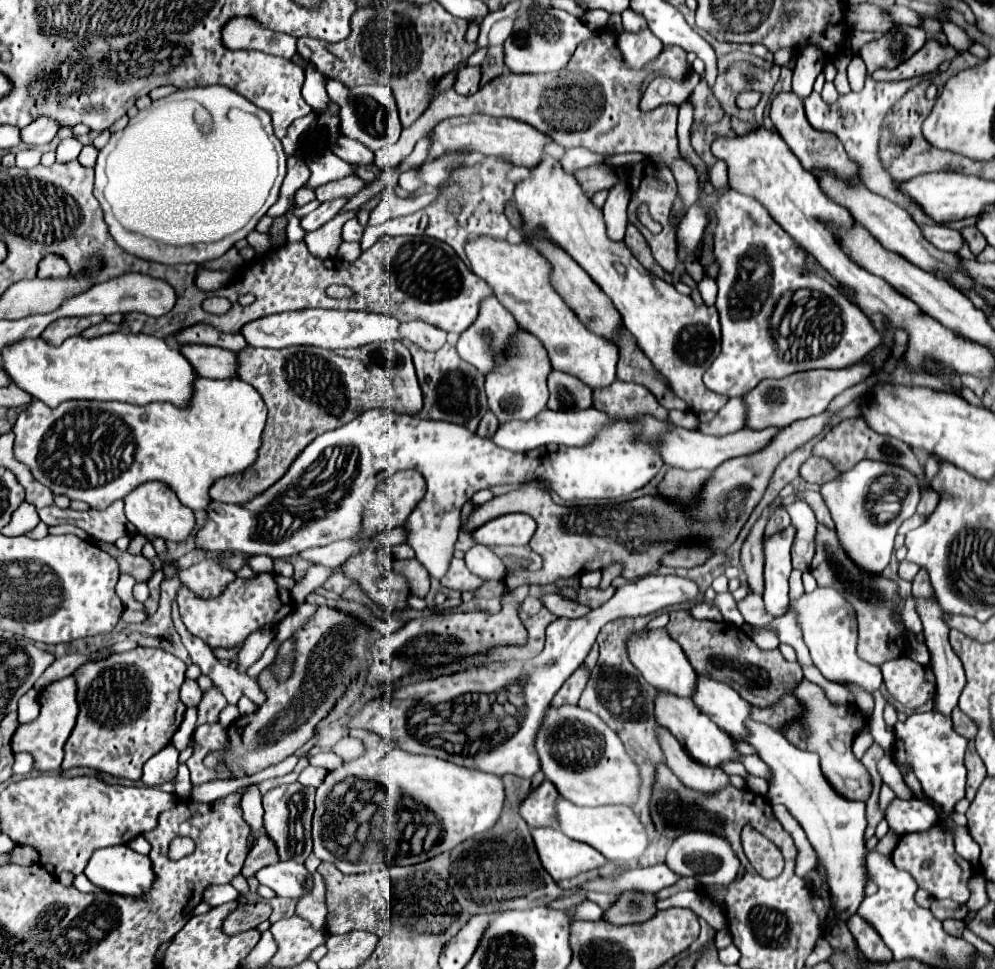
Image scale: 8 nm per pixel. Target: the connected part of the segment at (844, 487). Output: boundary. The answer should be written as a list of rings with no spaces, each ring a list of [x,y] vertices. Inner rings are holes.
[[[864,459],[860,461],[858,465],[854,465],[852,469],[844,471],[836,481],[828,481],[822,485],[820,489],[830,513],[832,513],[832,519],[836,523],[836,533],[838,533],[838,539],[844,547],[844,551],[848,553],[848,557],[860,565],[862,569],[866,571],[872,571],[872,573],[882,573],[884,567],[888,565],[890,561],[890,555],[892,555],[892,549],[894,549],[894,537],[896,537],[896,531],[900,527],[900,523],[914,515],[916,511],[916,505],[920,501],[920,483],[918,483],[918,477],[914,473],[908,473],[908,469],[904,467],[898,467],[898,465],[886,465],[886,461],[872,461],[872,459]],[[884,473],[892,473],[902,485],[908,485],[910,491],[906,495],[906,499],[902,501],[902,511],[888,523],[880,525],[876,521],[874,515],[868,513],[866,509],[866,497],[870,493],[870,485]]]

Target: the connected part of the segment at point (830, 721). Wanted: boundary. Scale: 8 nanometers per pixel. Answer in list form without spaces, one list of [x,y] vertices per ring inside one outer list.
[[[804,679],[796,687],[794,695],[806,705],[806,715],[804,715],[804,719],[800,719],[784,729],[786,739],[804,751],[814,751],[820,755],[822,773],[828,779],[828,783],[836,789],[836,793],[840,793],[848,801],[866,801],[866,797],[870,795],[870,775],[868,775],[866,767],[854,757],[852,741],[860,733],[860,729],[868,723],[868,719],[860,713],[860,709],[856,705],[834,707],[826,699],[824,691],[818,685],[810,683],[808,679]]]

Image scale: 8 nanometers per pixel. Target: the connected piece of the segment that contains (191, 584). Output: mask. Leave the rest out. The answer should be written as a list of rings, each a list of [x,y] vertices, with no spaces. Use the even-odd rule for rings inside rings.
[[[218,559],[196,563],[184,571],[180,571],[180,581],[184,587],[188,587],[194,595],[202,599],[214,599],[218,597],[228,583],[232,583],[236,577],[232,571],[218,565]]]

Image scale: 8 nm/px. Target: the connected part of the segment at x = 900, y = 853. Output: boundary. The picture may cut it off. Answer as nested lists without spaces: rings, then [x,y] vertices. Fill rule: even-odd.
[[[932,825],[928,831],[922,833],[904,833],[892,853],[892,861],[898,869],[908,871],[920,889],[928,891],[934,899],[952,899],[956,903],[966,903],[970,899],[968,881],[972,877],[972,865],[966,859],[958,859],[954,851],[954,833],[944,825]],[[930,863],[922,871],[922,865]]]

